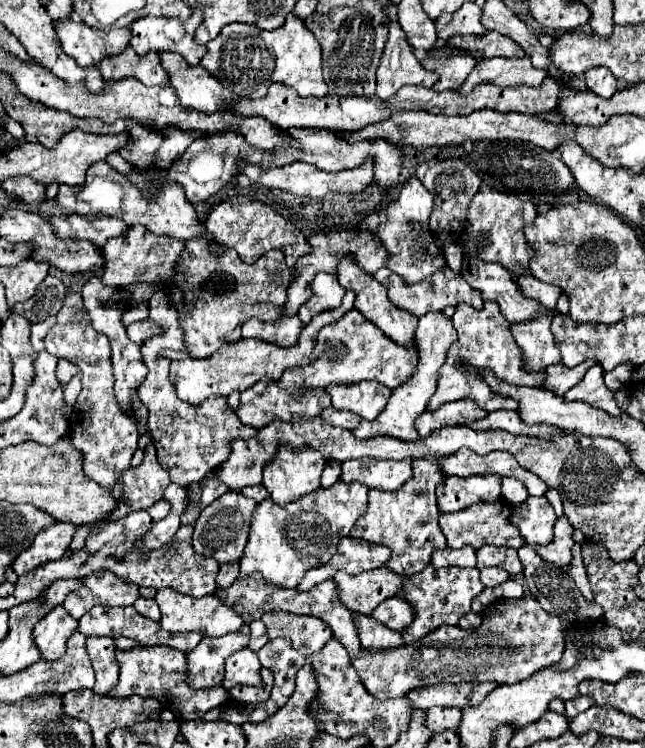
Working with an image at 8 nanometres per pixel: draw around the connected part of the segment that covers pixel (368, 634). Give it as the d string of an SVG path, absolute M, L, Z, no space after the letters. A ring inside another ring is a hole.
M354 613L354 623L360 635L360 643L366 651L394 651L404 645L400 631L384 627L376 619L370 619L370 615Z

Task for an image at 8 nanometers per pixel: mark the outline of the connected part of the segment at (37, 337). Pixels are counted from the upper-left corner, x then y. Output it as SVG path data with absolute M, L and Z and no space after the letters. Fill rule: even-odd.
M48 317L46 321L40 321L40 323L34 323L34 325L32 325L32 335L30 335L30 339L32 339L32 347L34 347L36 351L44 347L44 337L48 335L48 331L50 331L54 325L56 325L56 317Z

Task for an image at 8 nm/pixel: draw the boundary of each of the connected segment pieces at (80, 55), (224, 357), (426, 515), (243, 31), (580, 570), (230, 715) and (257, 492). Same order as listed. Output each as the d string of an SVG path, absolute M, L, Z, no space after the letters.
M72 19L58 23L56 29L58 29L58 37L64 53L76 59L80 67L98 65L104 57L122 53L132 39L130 29L100 31Z
M346 291L344 295L344 301L338 309L332 309L332 311L324 311L324 313L318 313L316 319L312 319L304 329L302 329L302 335L300 335L300 343L296 347L290 347L290 349L280 349L276 345L268 345L266 341L260 341L260 339L240 339L236 343L228 343L228 347L222 347L220 351L216 351L216 355L208 357L208 359L192 359L188 357L186 353L176 353L172 355L172 363L170 363L170 379L176 387L176 395L186 401L186 403L192 403L192 405L198 405L202 403L208 395L230 395L232 391L240 389L248 389L252 387L254 383L258 383L260 379L278 379L284 371L284 367L294 367L294 365L304 365L308 363L312 357L312 345L314 345L314 339L318 335L318 331L324 327L324 325L330 325L334 321L338 321L346 311L350 311L354 307L354 293L352 291Z
M442 457L414 459L412 461L414 477L396 491L372 489L364 517L358 519L358 523L350 531L352 537L360 537L370 543L388 547L392 551L392 557L388 559L388 563L384 563L384 567L398 575L408 577L420 573L430 563L432 551L446 547L444 533L440 531L438 525L440 513L436 507L436 493L434 493L436 487L444 481L444 475L440 473L438 467L440 459Z
M294 13L288 15L284 27L274 31L264 31L254 25L232 23L226 25L216 39L206 45L208 53L202 57L204 69L216 75L224 87L234 91L240 99L258 99L266 95L272 83L284 83L294 87L302 97L322 97L328 95L328 85L322 79L322 53L316 37L304 27L304 21Z
M578 543L572 547L570 575L572 575L574 583L576 583L576 587L580 589L580 593L584 595L584 599L588 599L588 601L594 601L594 597L592 597L592 591L590 591L590 585L588 585L586 569L584 569L584 565L582 565L582 555L580 555L580 545L578 545Z
M288 639L268 641L266 647L258 651L258 657L262 667L268 667L274 673L274 687L268 701L258 703L256 709L252 709L250 717L236 717L236 703L228 701L222 713L224 721L236 723L236 725L242 725L246 721L254 721L254 723L264 721L268 715L276 713L294 693L294 677L296 677L296 671L306 663L306 657L300 655L292 647L292 643L288 643Z
M262 485L244 487L244 489L242 489L242 495L244 495L244 497L250 497L250 499L254 499L256 503L260 503L260 501L268 499L268 491L266 491L266 487L262 487Z

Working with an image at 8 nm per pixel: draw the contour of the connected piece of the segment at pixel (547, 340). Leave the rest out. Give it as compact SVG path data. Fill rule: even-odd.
M552 315L538 317L530 323L512 325L512 335L522 349L524 371L536 373L546 369L548 365L560 363L560 351L556 349L552 331L550 331Z

